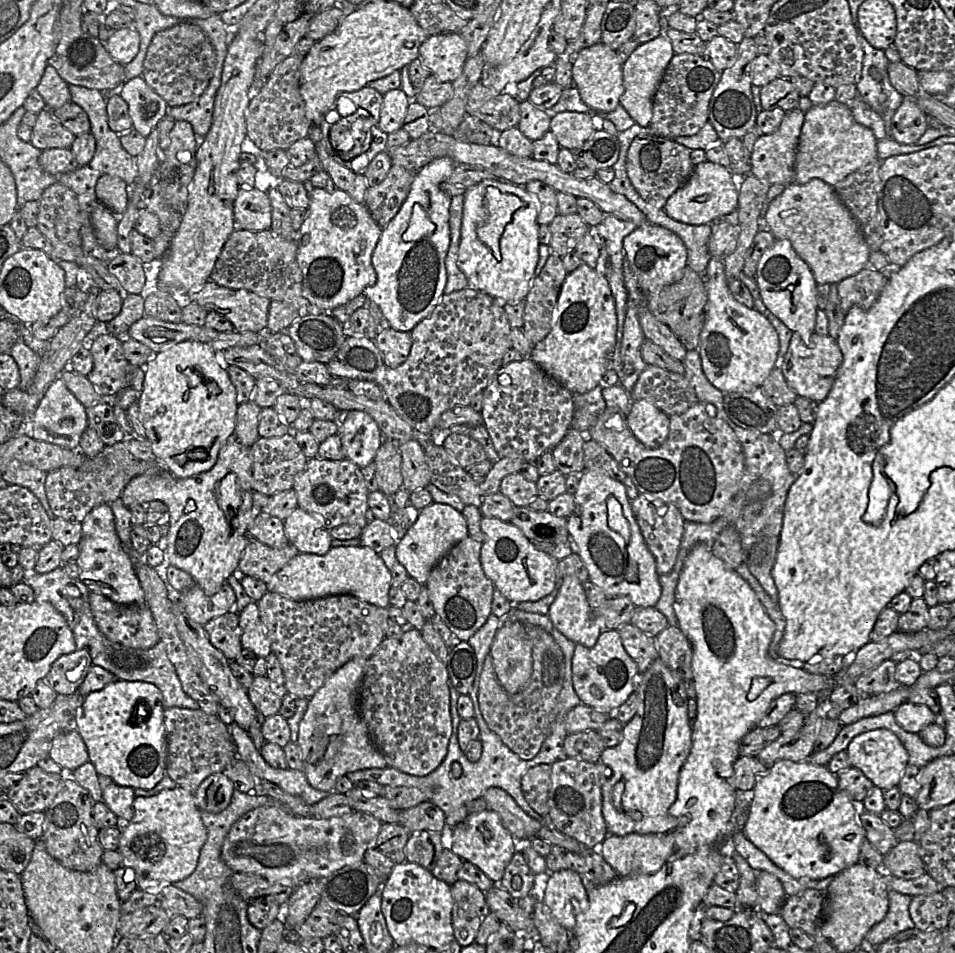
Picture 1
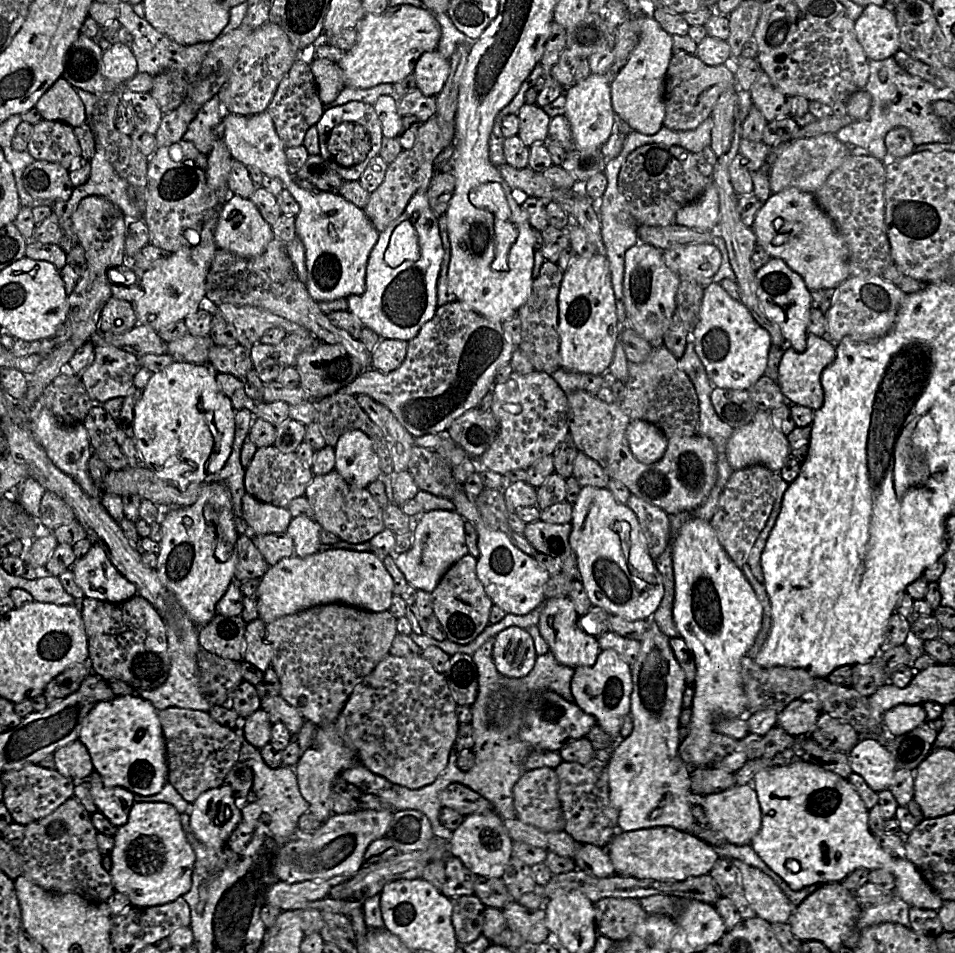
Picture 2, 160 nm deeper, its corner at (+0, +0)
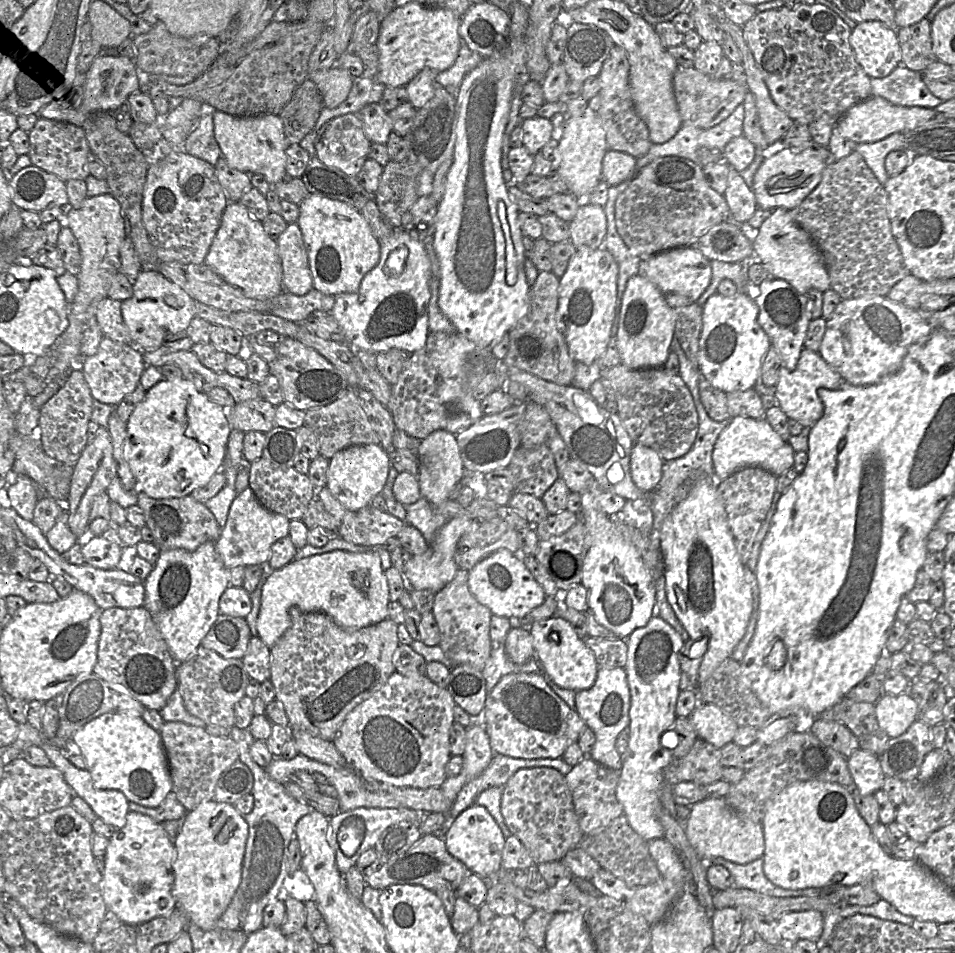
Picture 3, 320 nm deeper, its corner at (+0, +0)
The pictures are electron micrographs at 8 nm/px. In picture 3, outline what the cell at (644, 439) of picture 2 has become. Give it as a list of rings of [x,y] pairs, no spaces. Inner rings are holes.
[[[634,444],[631,451],[630,472],[635,485],[643,492],[655,491],[663,476],[664,462],[652,448]]]

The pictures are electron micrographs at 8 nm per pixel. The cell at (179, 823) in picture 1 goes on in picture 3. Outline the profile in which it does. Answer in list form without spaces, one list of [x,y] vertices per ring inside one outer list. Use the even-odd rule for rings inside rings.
[[[130,811],[126,816],[126,824],[116,829],[104,856],[105,869],[101,881],[103,900],[108,910],[119,918],[121,923],[139,925],[153,918],[169,916],[176,908],[176,900],[172,894],[174,886],[174,843],[160,823],[139,812]]]

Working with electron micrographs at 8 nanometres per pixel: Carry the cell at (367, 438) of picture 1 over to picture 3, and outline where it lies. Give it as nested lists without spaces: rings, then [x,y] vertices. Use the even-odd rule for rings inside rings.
[[[366,444],[338,451],[329,461],[326,487],[349,511],[371,505],[371,500],[382,493],[390,469],[390,457],[380,445]]]

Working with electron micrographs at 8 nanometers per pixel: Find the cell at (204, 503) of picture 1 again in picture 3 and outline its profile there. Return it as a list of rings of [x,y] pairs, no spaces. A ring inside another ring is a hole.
[[[208,541],[194,551],[173,549],[160,551],[160,556],[144,581],[144,607],[150,613],[165,640],[173,659],[185,662],[201,645],[219,612],[219,600],[229,587],[227,569],[215,550],[215,542]]]

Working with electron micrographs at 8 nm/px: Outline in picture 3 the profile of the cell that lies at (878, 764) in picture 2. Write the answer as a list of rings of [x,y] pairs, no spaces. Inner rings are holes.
[[[859,748],[848,758],[848,769],[862,795],[874,794],[882,789],[885,774],[879,756]]]

